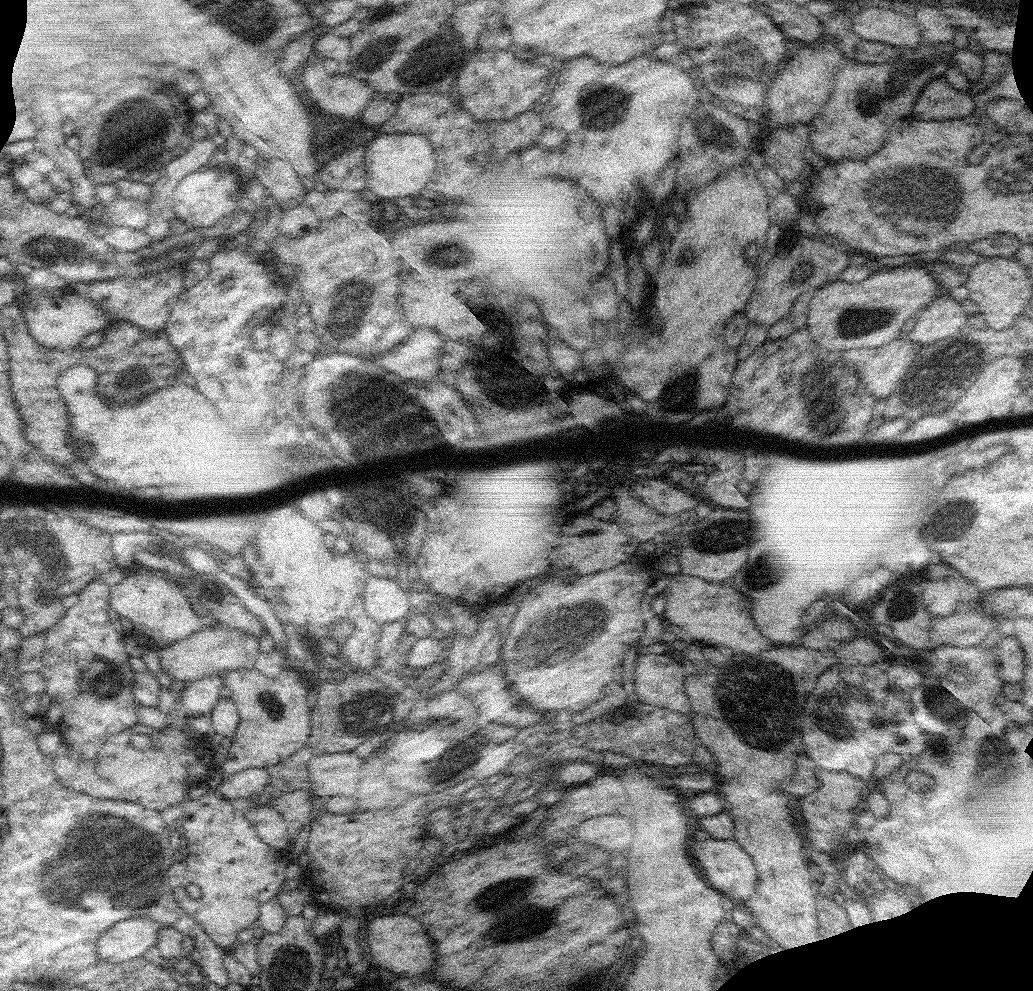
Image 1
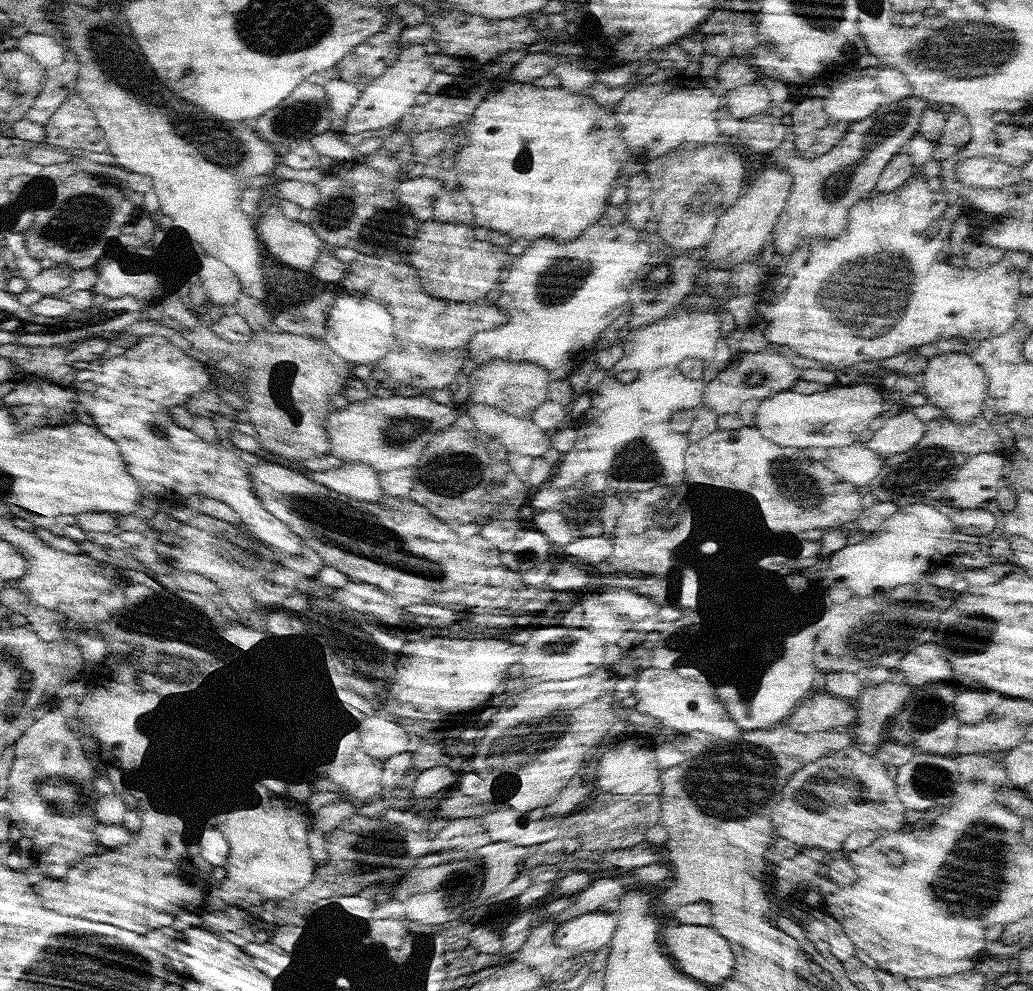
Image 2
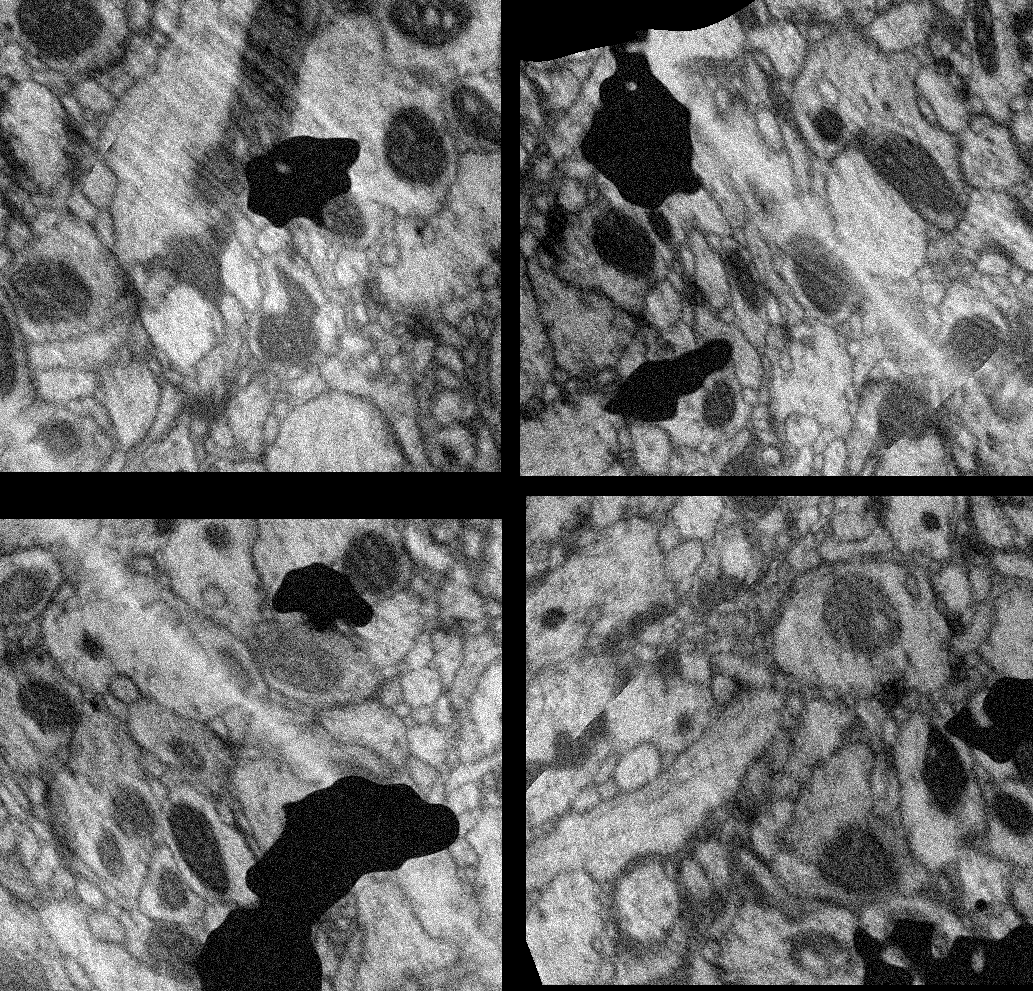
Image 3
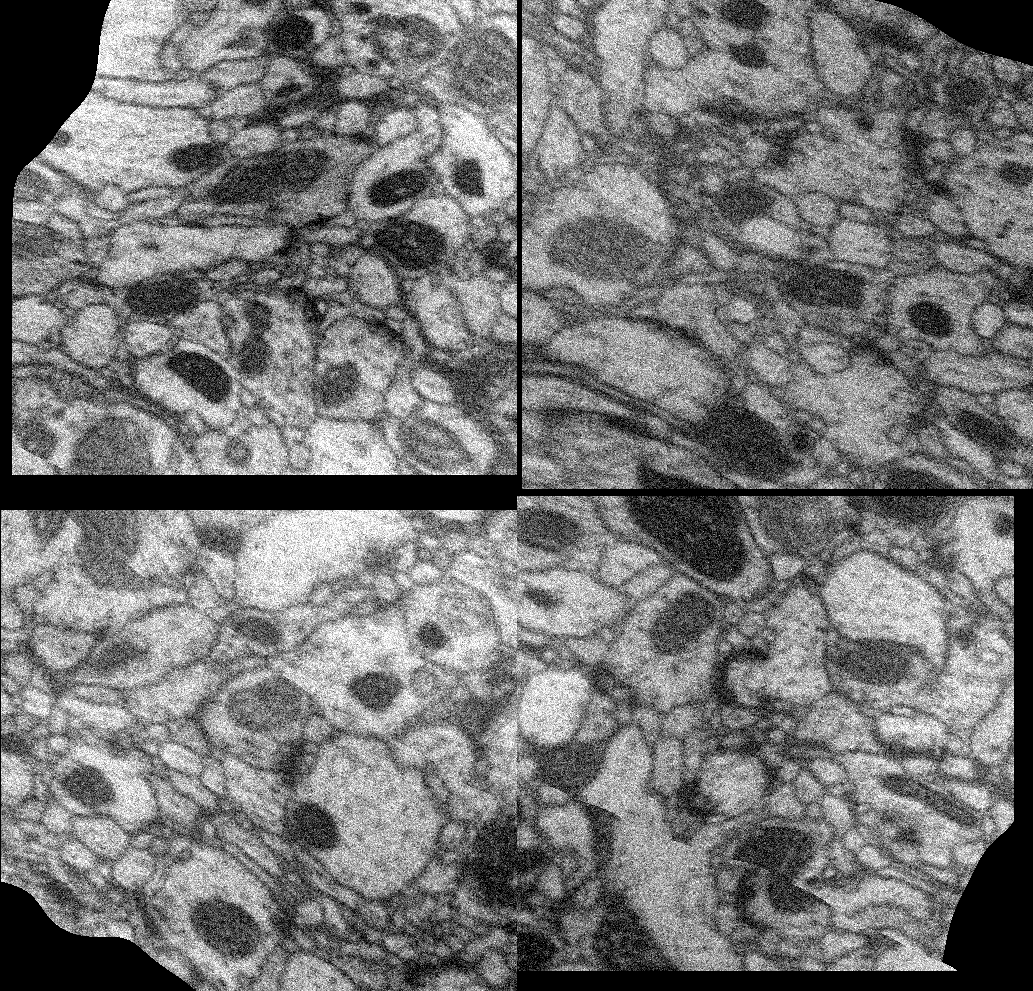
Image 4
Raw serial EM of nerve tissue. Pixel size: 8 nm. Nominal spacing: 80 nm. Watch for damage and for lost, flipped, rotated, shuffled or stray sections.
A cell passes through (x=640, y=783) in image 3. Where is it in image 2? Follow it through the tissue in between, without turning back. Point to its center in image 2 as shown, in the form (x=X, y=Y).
(x=592, y=932)

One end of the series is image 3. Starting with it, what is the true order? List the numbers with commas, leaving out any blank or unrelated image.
3, 4, 1, 2

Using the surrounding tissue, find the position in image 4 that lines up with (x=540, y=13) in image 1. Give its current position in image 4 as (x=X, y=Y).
(x=406, y=835)

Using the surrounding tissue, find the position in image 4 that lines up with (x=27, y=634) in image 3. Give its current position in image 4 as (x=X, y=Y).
(x=385, y=428)

